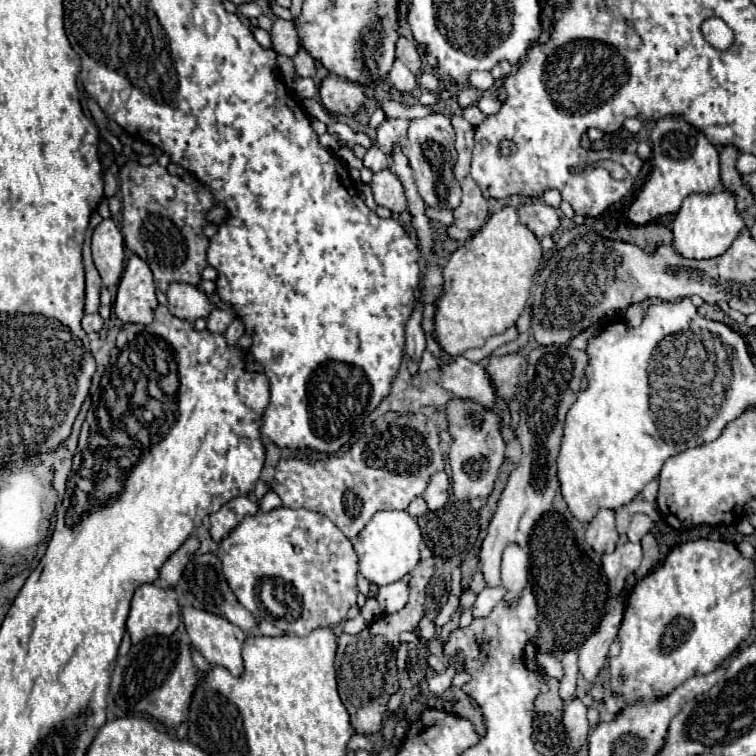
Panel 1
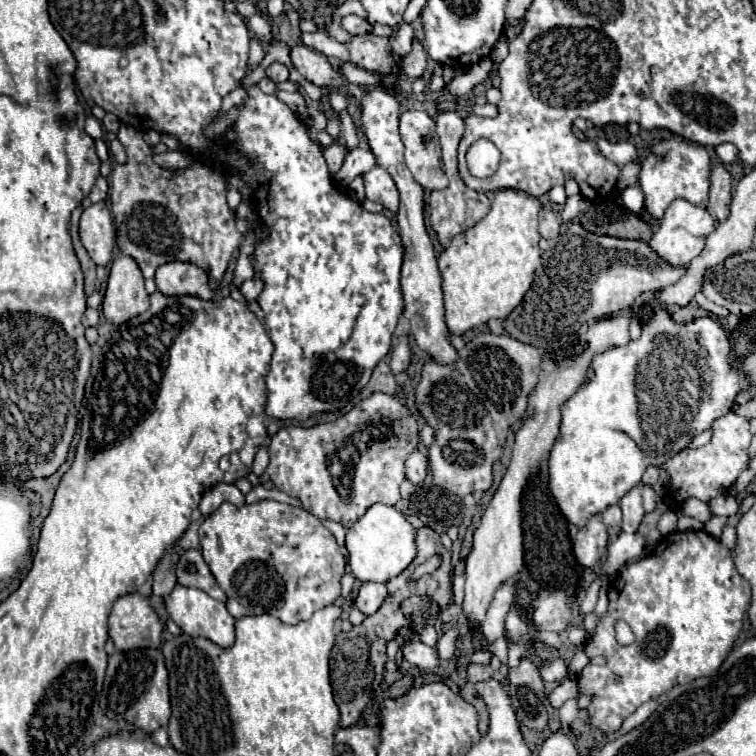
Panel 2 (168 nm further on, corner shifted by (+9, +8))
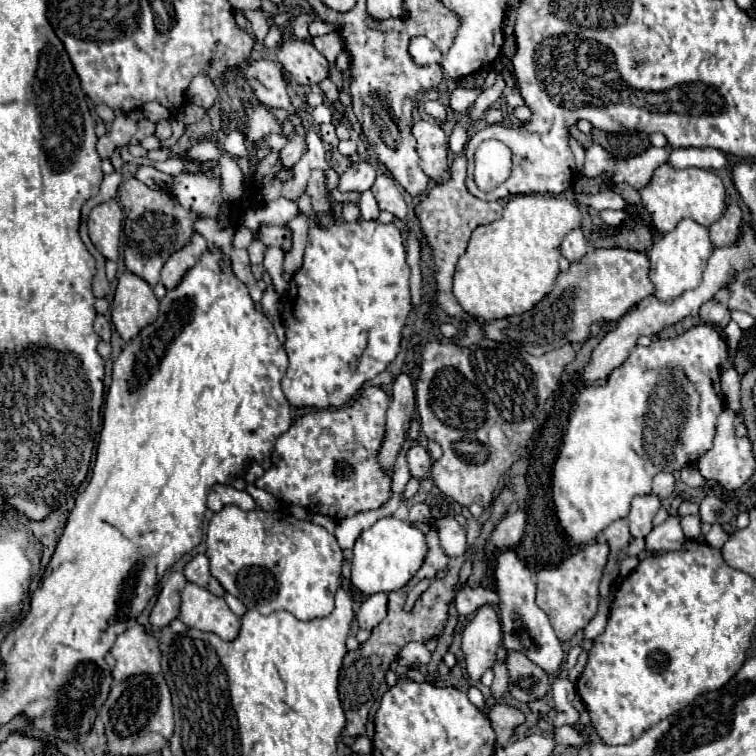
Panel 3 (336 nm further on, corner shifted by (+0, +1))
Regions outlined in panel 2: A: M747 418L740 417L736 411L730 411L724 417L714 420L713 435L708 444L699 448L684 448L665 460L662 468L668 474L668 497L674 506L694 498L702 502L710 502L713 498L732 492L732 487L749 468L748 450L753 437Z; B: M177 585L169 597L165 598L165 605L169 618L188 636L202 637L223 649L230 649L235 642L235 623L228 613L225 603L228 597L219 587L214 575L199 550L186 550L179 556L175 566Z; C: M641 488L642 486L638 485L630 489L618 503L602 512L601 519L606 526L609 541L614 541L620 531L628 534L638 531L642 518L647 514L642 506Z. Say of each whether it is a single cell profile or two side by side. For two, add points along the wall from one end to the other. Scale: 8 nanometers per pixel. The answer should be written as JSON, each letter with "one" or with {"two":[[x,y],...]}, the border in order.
{"A":"one","B":{"two":[[177,585],[197,587],[224,603]]},"C":{"two":[[618,503],[620,517],[621,530]]}}

